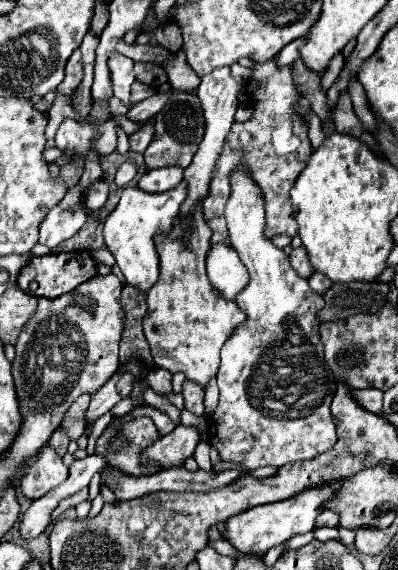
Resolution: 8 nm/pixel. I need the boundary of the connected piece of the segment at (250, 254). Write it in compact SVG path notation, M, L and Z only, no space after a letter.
M238 168L232 174L232 194L226 204L226 222L232 238L230 242L248 268L250 282L236 298L240 310L246 312L246 322L234 330L232 338L226 340L222 348L222 364L216 374L220 402L210 422L210 444L218 450L224 462L240 464L246 470L260 466L280 468L288 462L310 460L330 450L337 441L336 422L330 414L334 380L332 372L328 372L328 366L324 364L318 332L318 310L324 306L324 300L308 286L306 278L300 278L294 272L284 250L264 238L264 200L260 196L260 188L244 168Z

